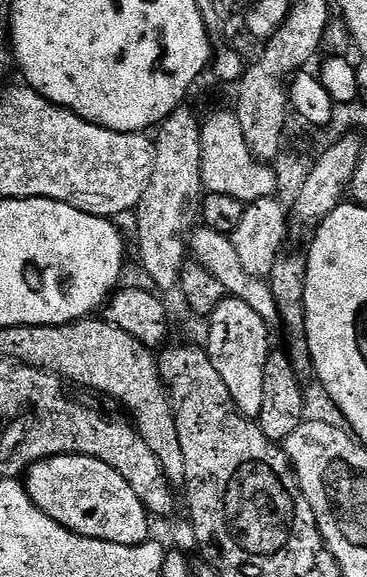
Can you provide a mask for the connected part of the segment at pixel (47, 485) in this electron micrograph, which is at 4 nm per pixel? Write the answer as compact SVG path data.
M56 453L41 459L27 468L25 486L33 505L66 531L113 545L136 547L138 543L148 542L151 527L147 524L147 508L108 463L92 455Z

